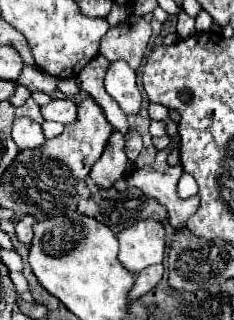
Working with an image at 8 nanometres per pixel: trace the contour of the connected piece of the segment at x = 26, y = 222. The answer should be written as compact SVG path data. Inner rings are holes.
M23 217L19 223L17 223L17 237L21 243L29 245L33 241L33 225L37 223L37 219L33 217Z

